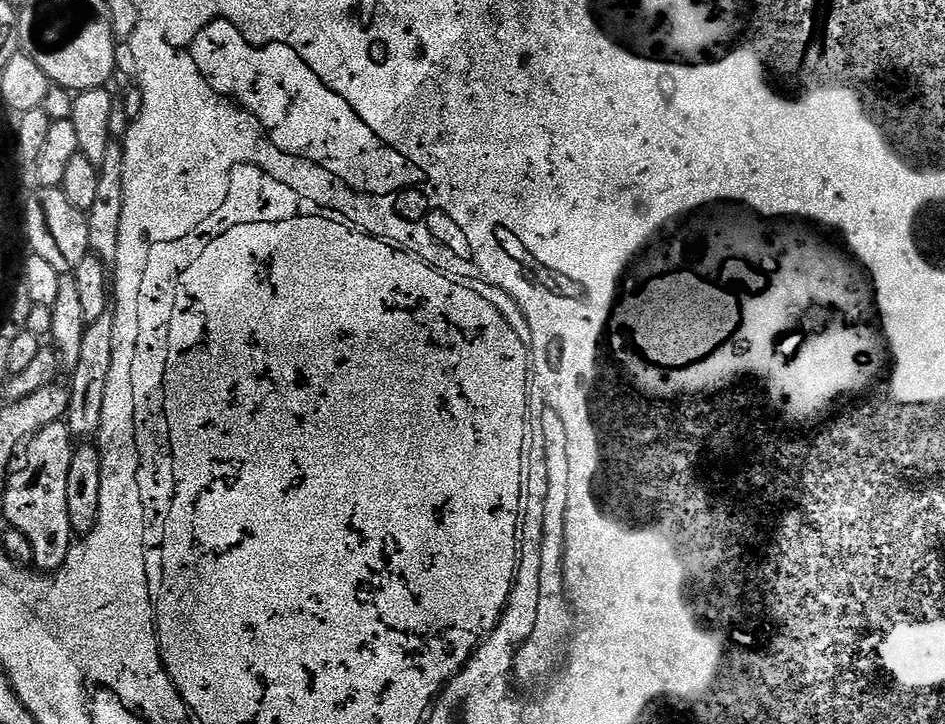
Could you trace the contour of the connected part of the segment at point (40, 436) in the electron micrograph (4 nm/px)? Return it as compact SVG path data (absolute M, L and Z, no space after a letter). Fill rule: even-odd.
M67 423L51 424L42 429L23 445L14 467L8 473L6 490L2 494L4 500L4 516L11 527L22 530L30 541L32 564L41 573L54 574L66 562L66 554L74 543L74 533L70 526L70 510L66 506L66 486L70 482L70 462L74 451L74 437L68 430Z

